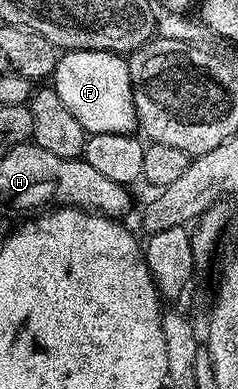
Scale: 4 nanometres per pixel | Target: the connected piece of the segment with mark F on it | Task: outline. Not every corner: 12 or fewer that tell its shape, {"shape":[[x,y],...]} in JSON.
{"shape":[[63,51],[52,87],[86,133],[139,131],[125,55]]}

